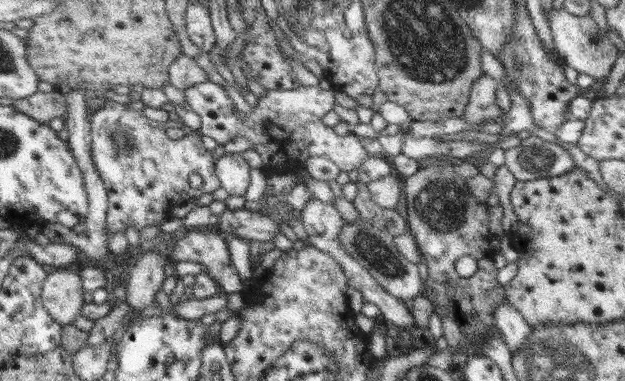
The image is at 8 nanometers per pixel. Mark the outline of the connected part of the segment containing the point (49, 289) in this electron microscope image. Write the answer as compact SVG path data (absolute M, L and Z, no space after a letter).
M48 269L42 284L42 305L61 326L73 324L84 305L81 277L66 269Z

